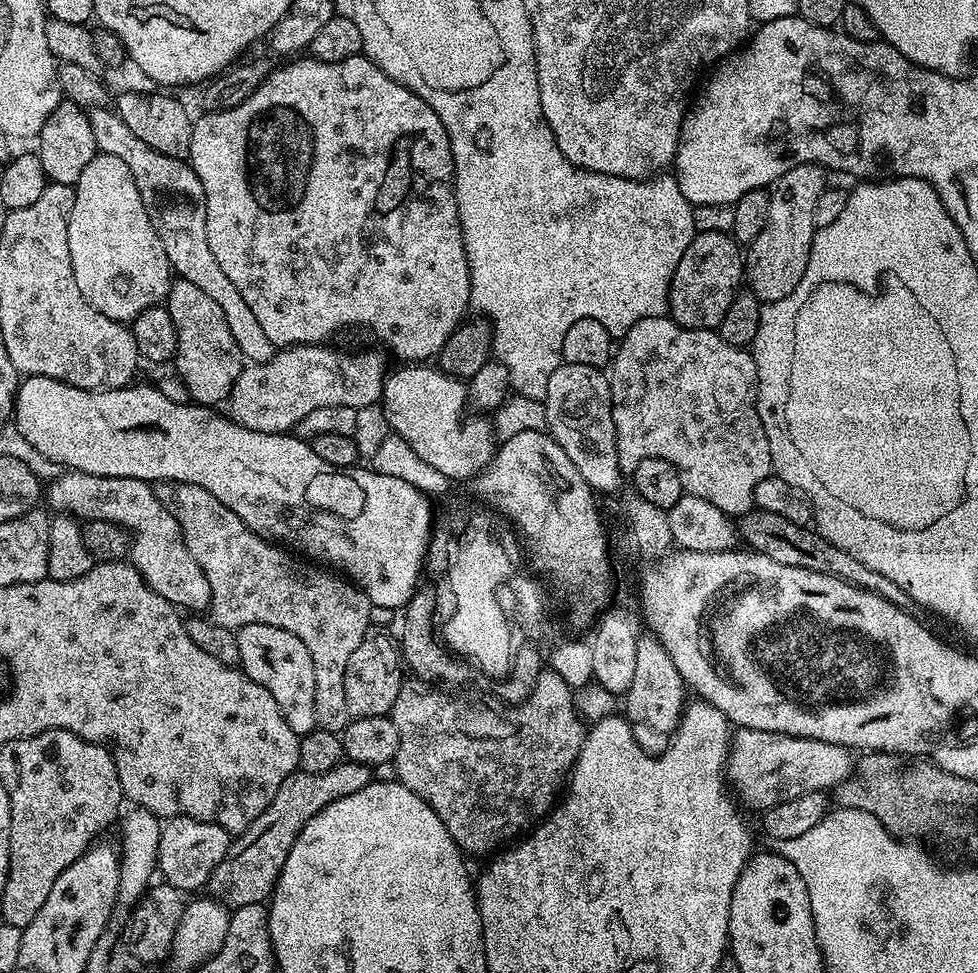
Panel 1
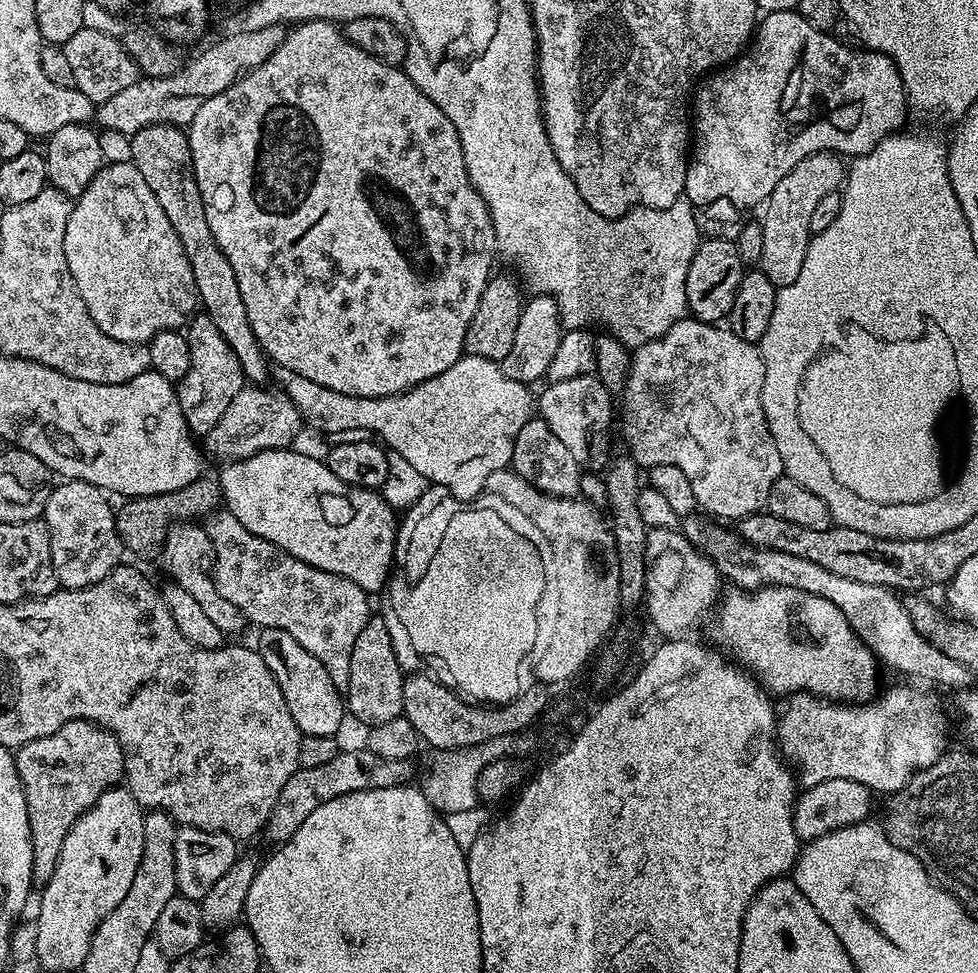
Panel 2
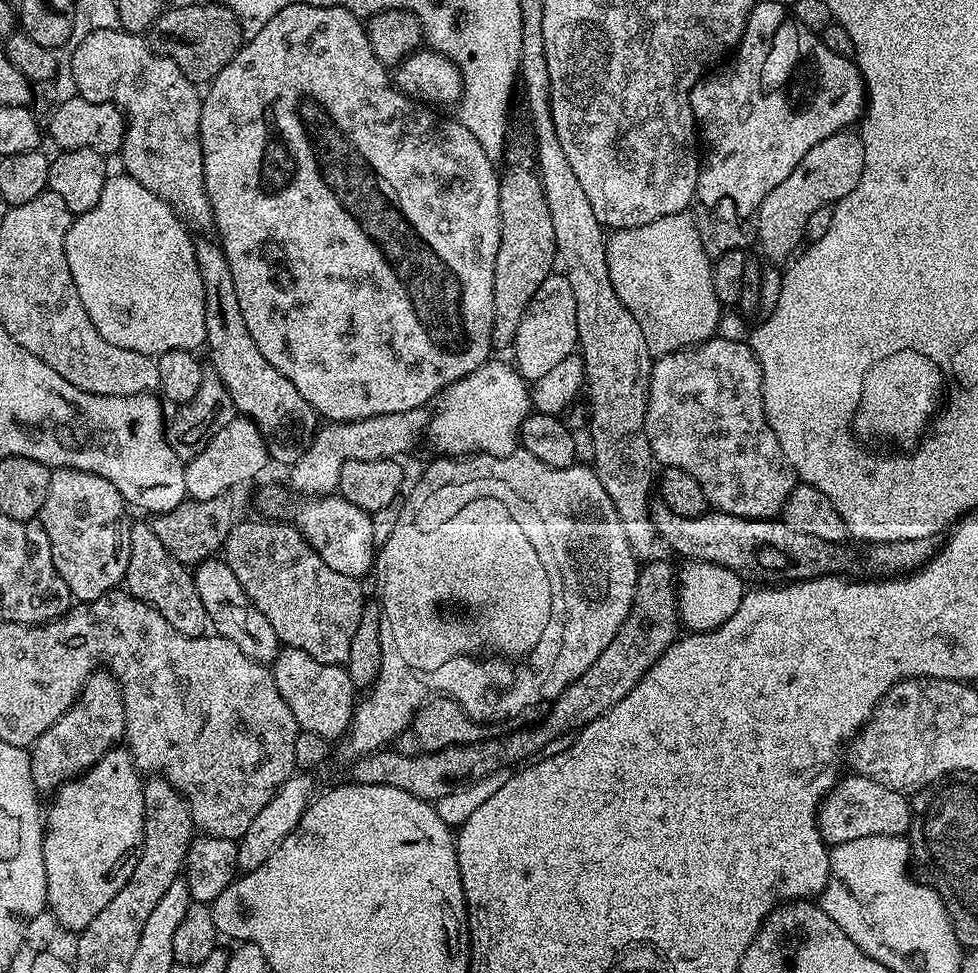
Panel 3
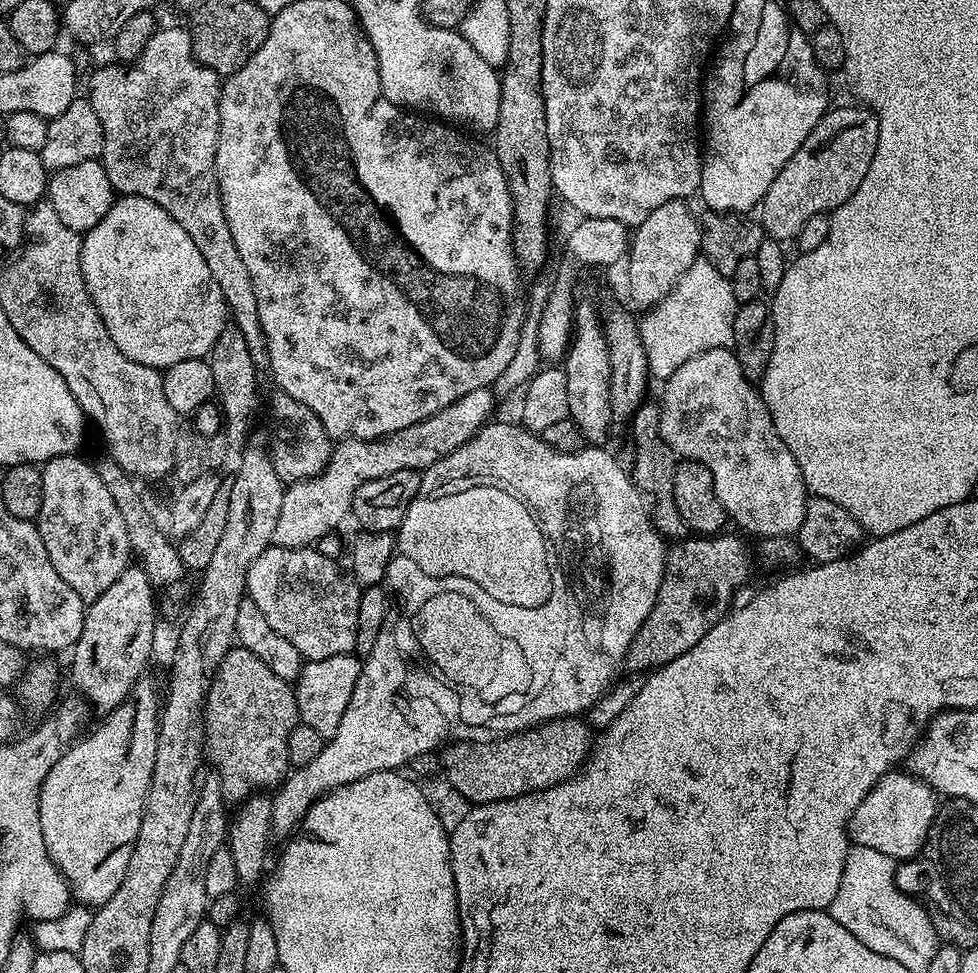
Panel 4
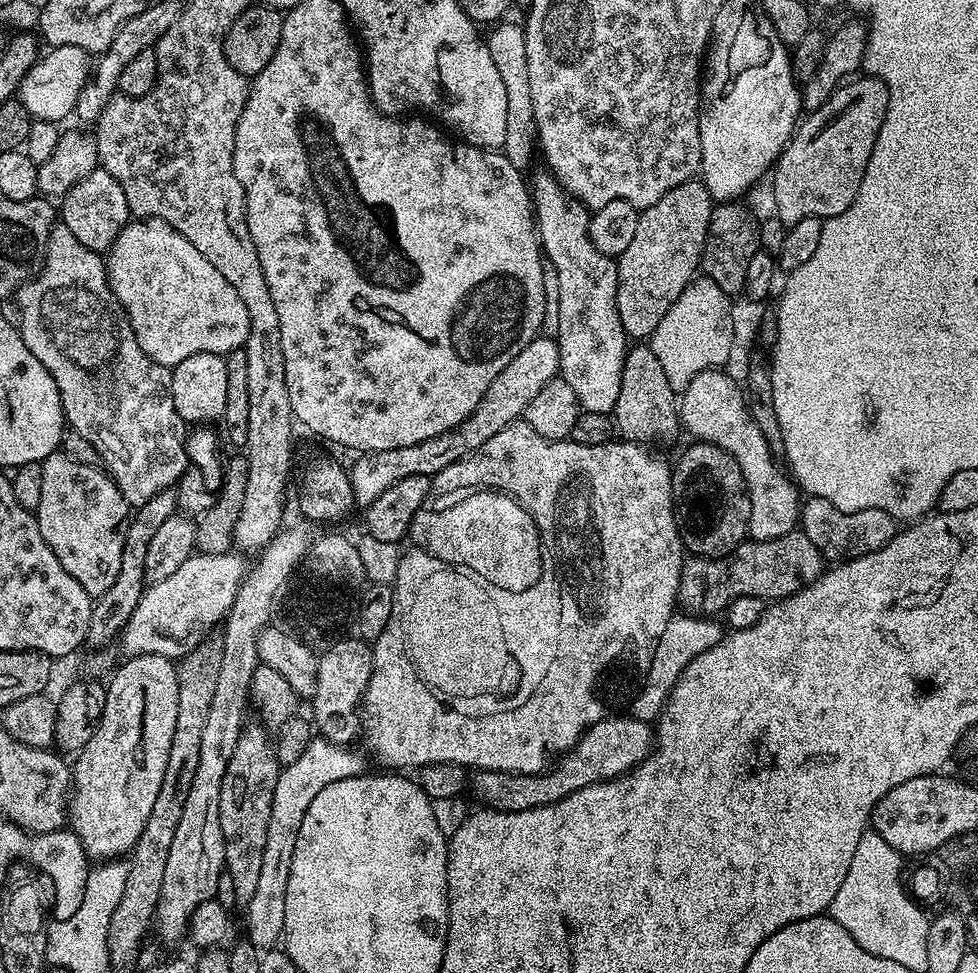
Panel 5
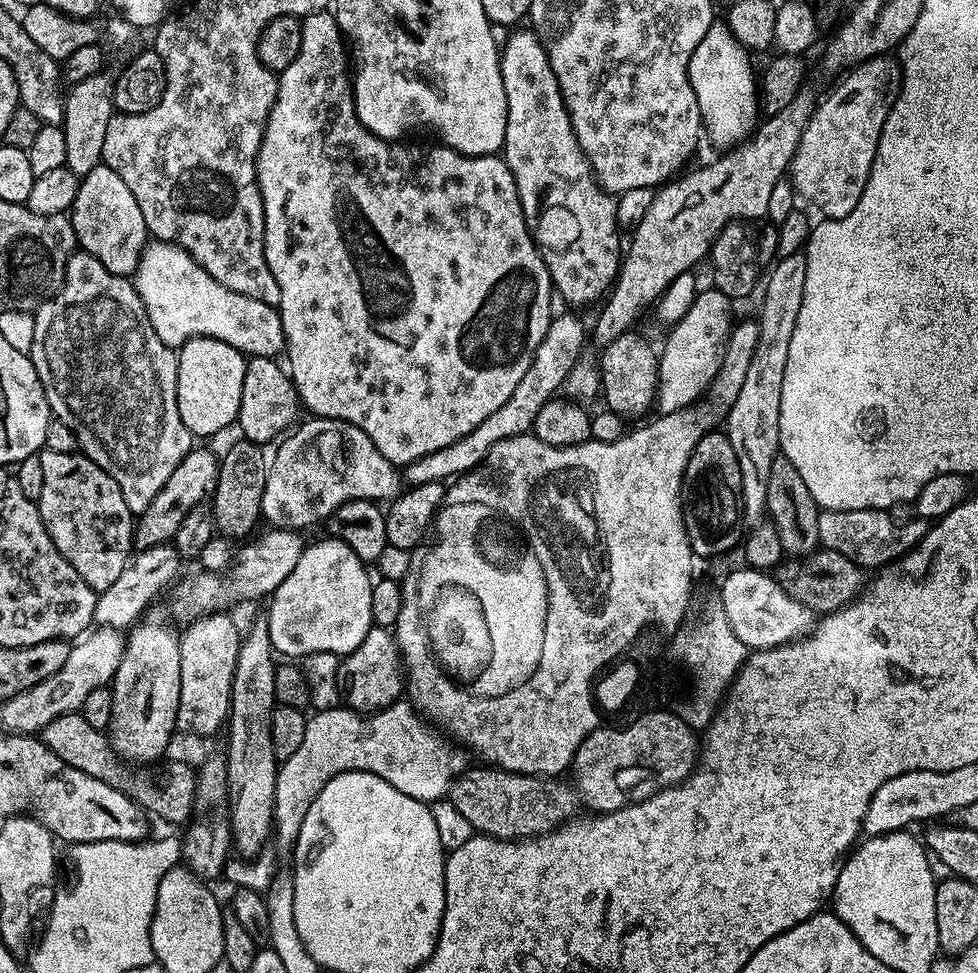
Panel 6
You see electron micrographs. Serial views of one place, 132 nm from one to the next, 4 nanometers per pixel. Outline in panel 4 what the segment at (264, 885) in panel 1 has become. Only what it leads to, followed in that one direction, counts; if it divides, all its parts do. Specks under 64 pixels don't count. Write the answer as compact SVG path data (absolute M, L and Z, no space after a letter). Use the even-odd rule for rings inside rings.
M692 534L677 539L673 543L676 545L668 548L658 598L646 622L642 622L638 634L634 634L634 642L630 642L624 656L629 673L644 674L674 662L674 658L686 654L694 642L702 639L702 634L728 615L733 607L735 592L749 583L748 575L752 572L751 554L744 549L738 537L728 535Z

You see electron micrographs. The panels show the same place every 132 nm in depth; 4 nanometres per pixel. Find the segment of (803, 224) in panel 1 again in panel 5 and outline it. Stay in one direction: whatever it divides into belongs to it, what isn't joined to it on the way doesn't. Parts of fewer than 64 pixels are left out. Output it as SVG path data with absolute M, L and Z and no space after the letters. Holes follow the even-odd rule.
M867 74L861 77L861 80L849 79L843 86L837 87L832 97L818 106L818 110L808 112L799 121L788 145L776 159L770 172L772 200L776 203L775 219L781 220L784 225L797 224L802 222L802 218L837 216L842 214L842 210L846 210L846 206L850 206L850 202L854 202L858 186L862 186L862 174L866 174L866 162L870 162L878 130L882 130L882 122L888 109L888 91L883 82Z

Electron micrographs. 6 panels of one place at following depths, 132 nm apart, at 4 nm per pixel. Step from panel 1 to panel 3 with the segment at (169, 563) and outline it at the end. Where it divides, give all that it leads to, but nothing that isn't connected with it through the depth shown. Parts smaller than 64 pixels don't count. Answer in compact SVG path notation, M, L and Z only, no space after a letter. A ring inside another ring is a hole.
M223 558L204 560L195 565L192 581L198 590L198 598L202 598L202 606L206 606L211 631L234 642L234 646L254 662L271 665L282 647L278 634L274 634L274 626L266 622L266 614L250 602L246 590L242 590L242 582L234 578L234 570L230 570L228 563Z

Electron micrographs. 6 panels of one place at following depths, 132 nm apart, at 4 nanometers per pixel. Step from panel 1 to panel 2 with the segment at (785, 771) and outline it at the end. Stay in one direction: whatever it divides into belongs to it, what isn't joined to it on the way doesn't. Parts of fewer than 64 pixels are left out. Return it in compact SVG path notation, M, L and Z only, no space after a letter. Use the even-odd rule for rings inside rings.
M892 688L888 693L877 695L871 702L858 702L851 706L846 702L829 702L807 694L796 694L787 701L788 704L779 713L776 721L776 731L774 733L775 743L778 745L778 751L785 761L794 769L799 783L804 788L818 786L818 782L830 782L830 778L850 778L850 782L862 782L874 794L891 794L901 792L907 788L910 778L914 773L921 772L924 768L930 767L934 762L938 762L940 756L945 755L946 747L944 743L948 740L948 732L944 729L944 724L940 721L940 716L936 711L940 708L940 700L936 696L931 696L928 692L923 692L920 688Z

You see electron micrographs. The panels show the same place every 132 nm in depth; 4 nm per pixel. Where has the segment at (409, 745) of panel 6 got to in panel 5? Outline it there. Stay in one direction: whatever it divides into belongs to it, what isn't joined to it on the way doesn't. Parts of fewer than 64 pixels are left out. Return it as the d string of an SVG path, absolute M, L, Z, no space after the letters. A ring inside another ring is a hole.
M313 738L310 746L298 758L298 762L290 762L280 769L278 786L274 786L274 802L270 806L270 826L266 829L266 850L262 854L262 871L258 877L258 890L254 890L254 898L246 905L248 912L244 916L244 924L248 927L246 938L252 945L261 950L272 950L281 943L286 922L286 886L290 883L290 862L294 858L294 846L298 842L298 829L302 827L302 818L306 818L306 810L310 810L310 802L330 786L330 782L338 782L342 778L354 778L365 775L364 760L351 747L335 744L323 738Z

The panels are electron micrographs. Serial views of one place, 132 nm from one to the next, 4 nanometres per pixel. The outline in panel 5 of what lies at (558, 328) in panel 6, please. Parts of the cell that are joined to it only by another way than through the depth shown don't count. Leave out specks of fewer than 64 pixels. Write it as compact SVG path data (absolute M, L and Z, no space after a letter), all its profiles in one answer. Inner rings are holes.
M541 334L535 336L530 342L530 346L519 352L510 361L510 366L490 382L490 390L478 402L478 406L456 428L446 430L446 434L438 434L434 438L426 438L426 442L418 442L414 446L402 446L398 450L382 450L381 452L366 452L355 457L356 461L350 464L348 477L352 493L356 499L356 504L367 506L378 498L378 494L390 490L396 482L402 482L402 478L411 476L436 476L446 466L466 458L471 453L476 452L498 430L506 430L506 426L516 423L523 417L526 406L530 406L531 400L536 397L555 376L560 375L560 355L555 339L551 335Z

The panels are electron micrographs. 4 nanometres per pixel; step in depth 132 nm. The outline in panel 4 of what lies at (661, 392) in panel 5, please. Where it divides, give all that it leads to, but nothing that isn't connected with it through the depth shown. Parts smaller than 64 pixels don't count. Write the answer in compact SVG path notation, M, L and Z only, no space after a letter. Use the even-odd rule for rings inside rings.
M645 402L637 408L630 418L632 424L632 464L630 475L645 496L650 498L650 511L656 531L665 538L684 538L690 529L682 522L678 506L674 503L674 470L678 457L674 450L662 439L660 429L660 406L656 402ZM672 536L672 537L671 537Z

